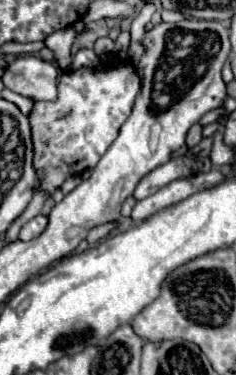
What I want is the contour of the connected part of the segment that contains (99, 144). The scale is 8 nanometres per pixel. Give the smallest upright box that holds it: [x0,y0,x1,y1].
[29,60,141,196]

